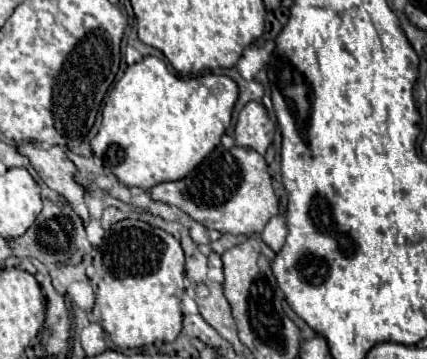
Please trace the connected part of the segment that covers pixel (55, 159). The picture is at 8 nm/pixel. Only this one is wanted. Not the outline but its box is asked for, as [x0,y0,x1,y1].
[19,144,87,226]

